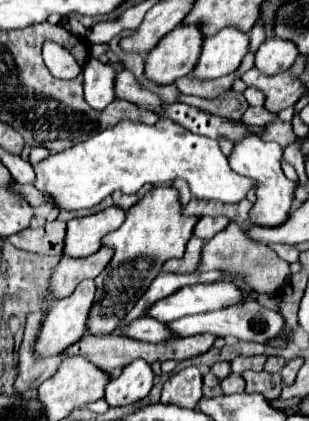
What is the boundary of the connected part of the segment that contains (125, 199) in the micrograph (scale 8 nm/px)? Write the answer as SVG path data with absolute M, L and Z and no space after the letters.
M147 185L147 187L143 187L141 191L137 191L135 195L123 195L123 193L115 191L115 193L111 195L111 197L113 197L113 205L119 207L119 209L123 209L123 211L127 211L127 209L133 207L135 203L139 203L139 199L143 199L143 195L147 195L151 189L153 189L153 187Z

